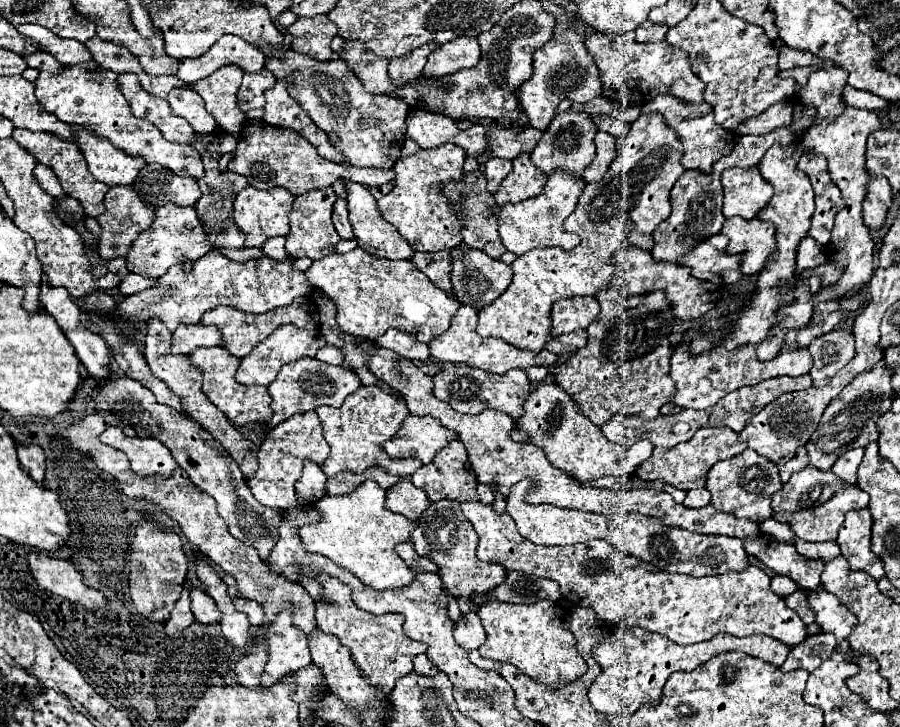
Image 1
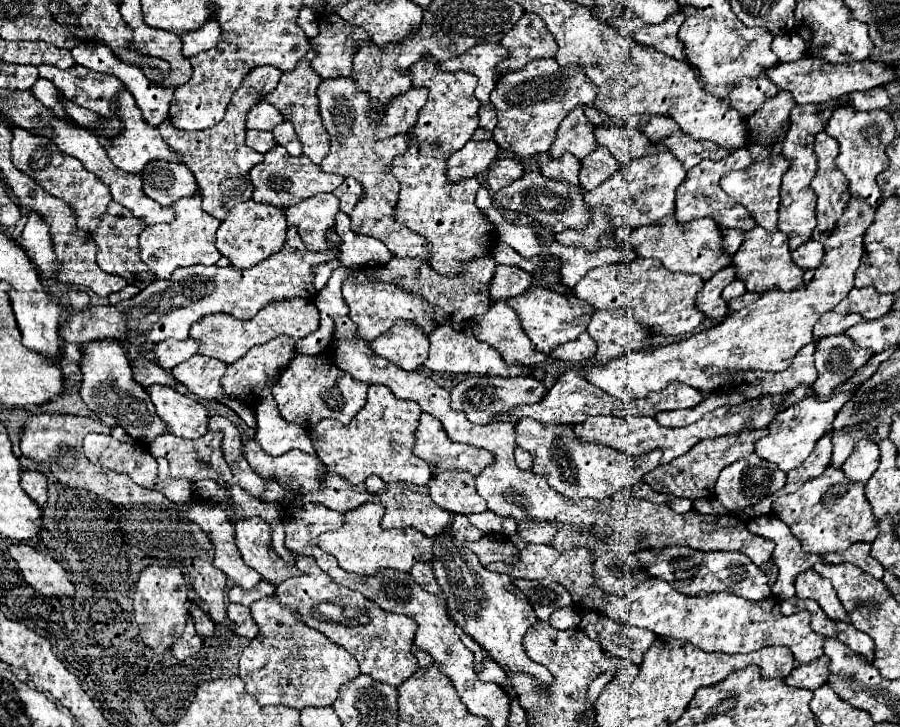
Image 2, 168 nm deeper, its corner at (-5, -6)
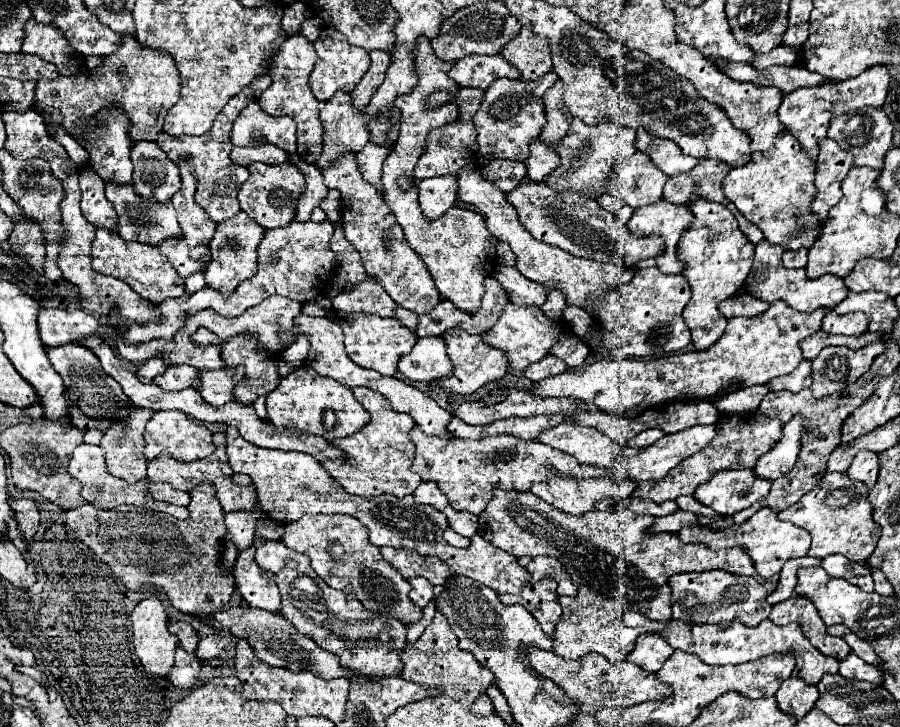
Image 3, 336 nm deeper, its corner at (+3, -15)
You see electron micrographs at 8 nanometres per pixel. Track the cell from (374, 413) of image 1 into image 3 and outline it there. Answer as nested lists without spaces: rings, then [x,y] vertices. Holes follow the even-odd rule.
[[[355,388],[353,396],[371,414],[371,422],[357,434],[328,441],[331,446],[343,450],[347,458],[327,460],[323,462],[325,468],[331,472],[331,476],[337,482],[341,482],[341,486],[349,494],[357,494],[357,496],[393,494],[399,498],[405,494],[413,494],[421,482],[421,478],[415,472],[411,472],[415,446],[409,440],[409,430],[413,428],[413,420],[407,414],[395,412],[389,400],[371,388]]]

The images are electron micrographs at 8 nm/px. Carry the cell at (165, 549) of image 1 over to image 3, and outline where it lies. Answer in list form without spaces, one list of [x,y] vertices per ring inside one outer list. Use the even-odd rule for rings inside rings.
[[[155,596],[145,598],[131,614],[133,646],[145,672],[167,676],[173,666],[177,638],[167,630],[165,606]]]

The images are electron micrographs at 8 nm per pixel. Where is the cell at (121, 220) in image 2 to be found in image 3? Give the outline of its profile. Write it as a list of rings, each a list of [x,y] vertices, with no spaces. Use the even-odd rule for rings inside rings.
[[[99,228],[93,240],[93,268],[101,274],[125,280],[139,296],[147,298],[153,304],[161,304],[169,298],[179,298],[185,292],[185,280],[173,272],[169,260],[165,260],[165,256],[161,256],[156,247],[121,240],[119,234],[113,234],[105,228]]]

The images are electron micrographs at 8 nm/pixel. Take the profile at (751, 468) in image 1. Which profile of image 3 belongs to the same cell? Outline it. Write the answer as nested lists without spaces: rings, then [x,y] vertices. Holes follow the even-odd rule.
[[[729,470],[715,472],[713,478],[697,488],[693,498],[721,516],[731,516],[767,496],[769,488],[771,482],[757,478],[753,470]]]

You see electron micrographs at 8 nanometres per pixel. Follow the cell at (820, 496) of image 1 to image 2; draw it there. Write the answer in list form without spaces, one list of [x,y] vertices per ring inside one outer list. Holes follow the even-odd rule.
[[[827,467],[819,477],[805,481],[799,491],[777,497],[773,501],[773,515],[789,525],[805,553],[841,553],[857,541],[873,543],[879,533],[871,505],[863,495],[863,485],[851,483],[843,471],[835,467]]]

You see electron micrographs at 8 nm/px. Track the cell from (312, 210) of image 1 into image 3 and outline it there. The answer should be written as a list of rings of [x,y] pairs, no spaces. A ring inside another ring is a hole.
[[[291,154],[291,156],[289,156],[289,162],[293,162],[293,164],[303,172],[305,182],[307,182],[307,190],[305,190],[303,196],[299,198],[297,216],[295,216],[295,220],[305,222],[305,220],[311,218],[313,208],[319,206],[321,200],[325,198],[327,188],[325,188],[325,182],[323,182],[323,174],[321,174],[313,164],[305,164],[297,154]]]

